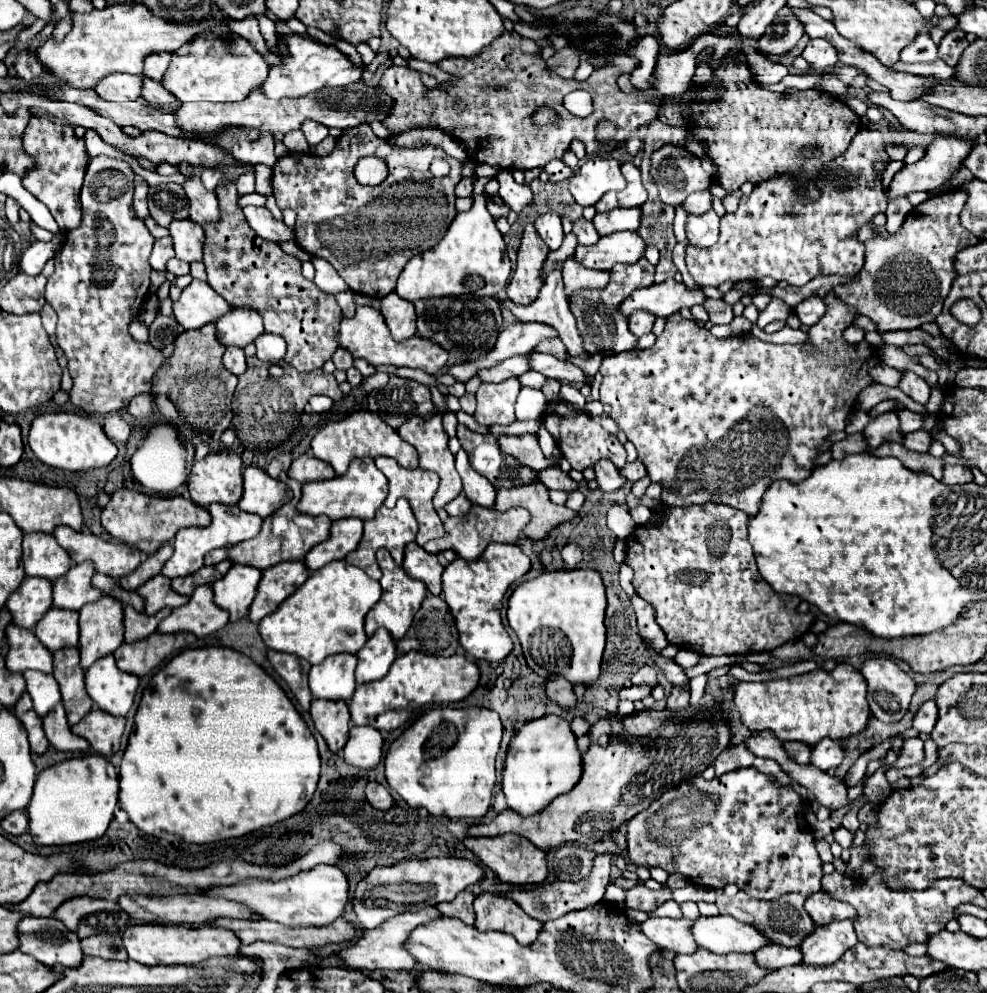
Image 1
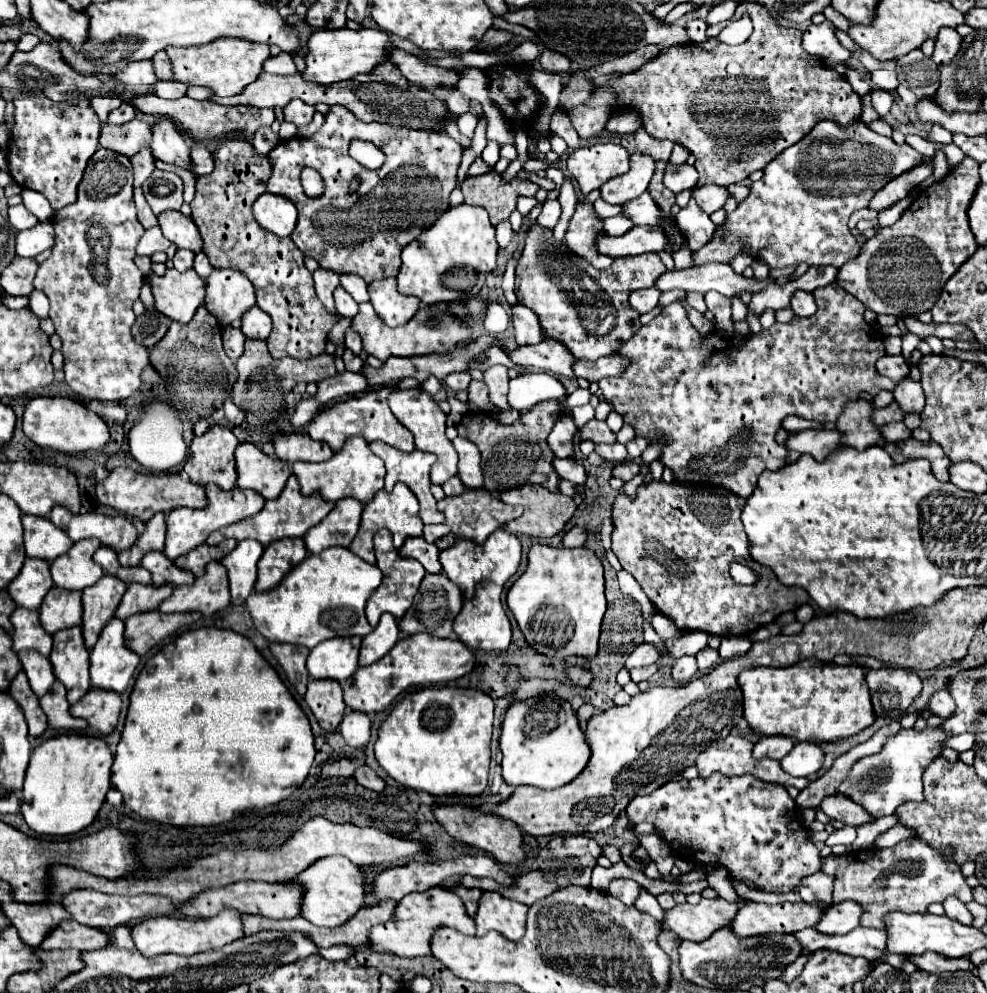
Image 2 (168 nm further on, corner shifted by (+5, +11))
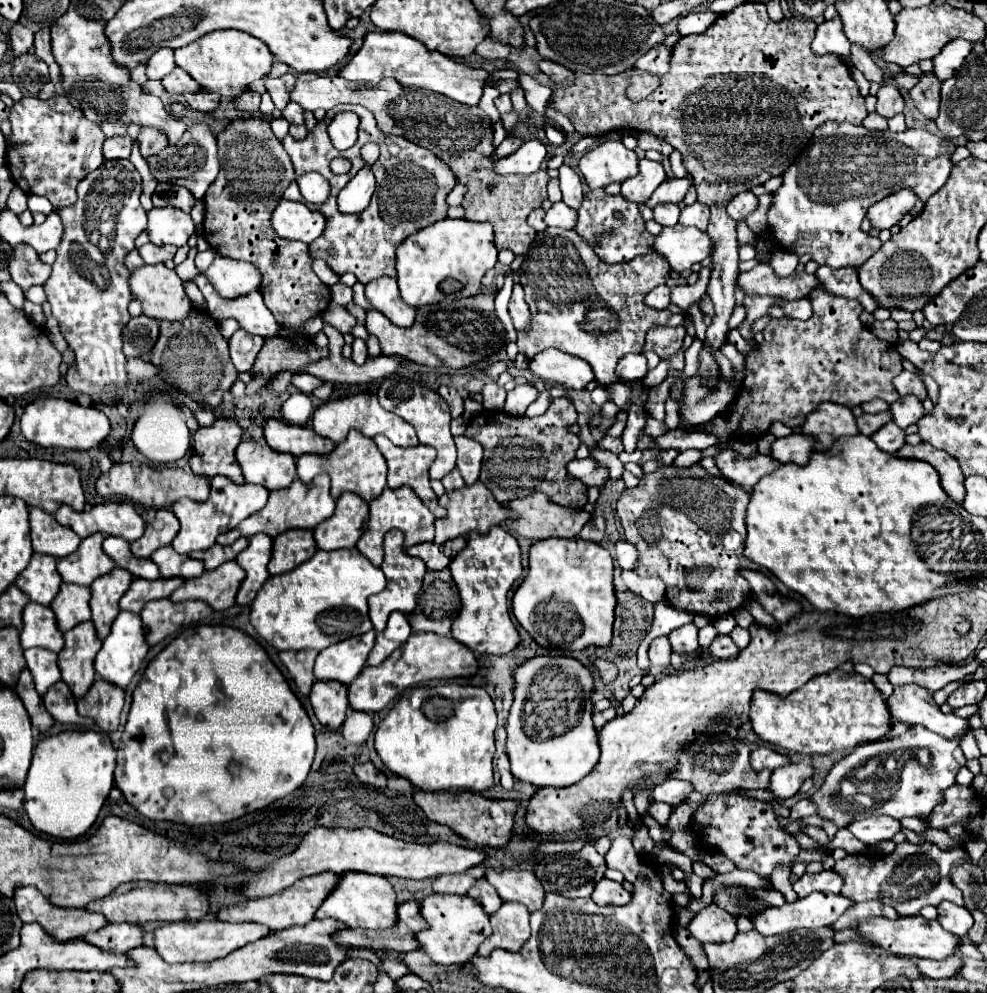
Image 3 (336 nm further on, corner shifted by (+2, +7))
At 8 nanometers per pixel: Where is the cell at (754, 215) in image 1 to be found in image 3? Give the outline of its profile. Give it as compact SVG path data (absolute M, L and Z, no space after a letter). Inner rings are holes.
M828 121L820 125L798 161L782 175L784 185L774 193L774 201L768 211L768 225L772 235L784 249L798 255L808 253L818 265L828 265L832 269L848 265L858 267L868 261L882 245L878 239L860 231L860 223L866 217L868 207L892 193L898 193L900 189L912 189L918 199L928 201L928 197L932 197L946 183L954 167L950 159L954 151L956 147L952 141L936 137L926 129L906 129L902 133L892 133L868 131L866 127L856 127L850 123L838 125Z

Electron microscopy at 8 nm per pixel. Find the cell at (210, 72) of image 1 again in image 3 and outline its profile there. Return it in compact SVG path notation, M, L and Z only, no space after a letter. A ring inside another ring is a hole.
M232 29L224 33L208 33L192 45L176 49L176 63L200 85L204 85L204 91L234 97L244 93L252 81L266 77L270 73L274 57L262 41L256 41L256 37Z

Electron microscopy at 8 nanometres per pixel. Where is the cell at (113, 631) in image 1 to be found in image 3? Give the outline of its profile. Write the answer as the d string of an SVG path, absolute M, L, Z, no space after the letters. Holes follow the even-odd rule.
M114 567L108 575L98 577L90 589L92 589L92 599L90 599L90 609L92 609L92 623L96 625L96 633L100 639L106 639L110 633L110 627L120 613L118 601L126 593L126 589L132 583L132 573L126 569Z

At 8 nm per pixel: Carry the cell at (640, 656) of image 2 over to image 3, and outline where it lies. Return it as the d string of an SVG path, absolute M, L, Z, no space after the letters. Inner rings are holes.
M658 637L650 643L648 657L650 657L652 665L658 665L658 667L670 665L670 653L672 653L672 647L670 647L668 637Z

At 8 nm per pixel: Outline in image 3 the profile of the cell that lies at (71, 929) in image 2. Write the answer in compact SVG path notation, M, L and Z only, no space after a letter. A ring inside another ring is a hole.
M106 925L100 931L88 933L84 939L104 951L126 953L142 945L142 935L144 935L142 925Z

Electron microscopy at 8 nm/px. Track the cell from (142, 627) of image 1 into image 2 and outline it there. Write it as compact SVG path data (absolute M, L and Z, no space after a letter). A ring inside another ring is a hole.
M129 585L119 607L117 607L117 613L115 617L125 621L127 617L135 615L135 613L147 613L147 611L155 611L159 607L161 601L165 601L169 595L171 595L173 587L171 585L161 585L161 587L155 587L155 585Z

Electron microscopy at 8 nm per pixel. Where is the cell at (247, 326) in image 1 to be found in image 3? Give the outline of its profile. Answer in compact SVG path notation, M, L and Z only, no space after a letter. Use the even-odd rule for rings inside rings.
M220 255L214 257L212 265L204 271L204 275L226 299L248 295L252 289L260 287L260 271L252 263Z

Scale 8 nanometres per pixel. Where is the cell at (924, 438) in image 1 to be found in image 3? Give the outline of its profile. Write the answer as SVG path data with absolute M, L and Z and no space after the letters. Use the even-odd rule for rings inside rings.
M888 421L882 429L878 429L872 435L872 441L884 451L884 453L896 453L904 445L904 431L898 429L894 421Z

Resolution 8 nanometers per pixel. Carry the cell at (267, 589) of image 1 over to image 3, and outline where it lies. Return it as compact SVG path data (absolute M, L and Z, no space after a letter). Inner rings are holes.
M292 529L292 533L280 533L274 539L272 559L268 563L270 575L280 575L292 571L300 563L308 561L316 553L314 533L304 533L304 529Z

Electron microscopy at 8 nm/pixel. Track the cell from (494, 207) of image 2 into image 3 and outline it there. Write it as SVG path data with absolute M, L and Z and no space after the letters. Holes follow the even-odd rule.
M322 75L306 83L298 81L290 99L310 111L328 111L340 103L358 103L374 113L382 133L390 135L394 127L402 127L402 137L440 157L456 175L458 183L468 187L462 201L466 219L492 223L494 245L498 251L510 249L516 255L528 253L536 231L526 223L526 219L530 211L540 207L540 203L546 199L546 185L550 177L542 169L532 175L498 175L492 159L496 149L492 121L480 107L456 105L452 99L438 93L406 89L394 79L384 79L384 85L380 87L360 87L336 75Z

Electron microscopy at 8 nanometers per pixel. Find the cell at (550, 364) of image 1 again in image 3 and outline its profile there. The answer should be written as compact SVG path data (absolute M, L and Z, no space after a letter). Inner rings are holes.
M642 353L638 355L626 355L618 363L618 375L628 381L640 381L648 373L648 363Z

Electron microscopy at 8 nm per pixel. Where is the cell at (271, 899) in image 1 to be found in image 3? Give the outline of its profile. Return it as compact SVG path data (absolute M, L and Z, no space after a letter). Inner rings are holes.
M348 871L342 875L342 881L336 887L336 891L332 891L332 895L326 897L326 901L322 903L322 907L316 913L316 919L332 917L332 919L346 923L350 929L356 929L356 927L388 929L388 927L396 925L396 905L398 905L396 891L386 877Z

